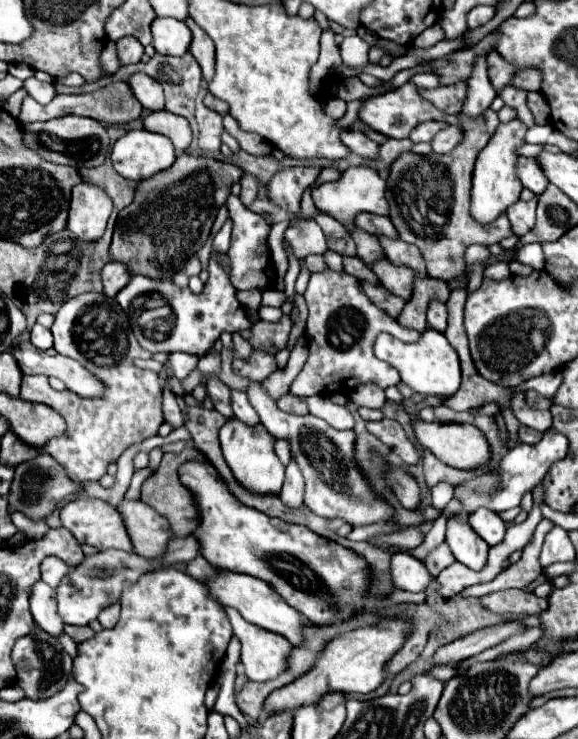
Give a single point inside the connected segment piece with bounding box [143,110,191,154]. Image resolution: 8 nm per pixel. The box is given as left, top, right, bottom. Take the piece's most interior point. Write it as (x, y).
(176, 128)

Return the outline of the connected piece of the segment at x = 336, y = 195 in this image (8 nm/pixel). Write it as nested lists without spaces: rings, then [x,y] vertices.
[[[367,166],[347,168],[341,180],[321,184],[312,190],[311,196],[317,210],[321,210],[327,216],[333,216],[347,230],[351,224],[355,226],[355,216],[361,212],[379,214],[379,216],[389,214],[389,204],[385,198],[385,180],[379,174],[373,174],[373,168],[367,168]]]

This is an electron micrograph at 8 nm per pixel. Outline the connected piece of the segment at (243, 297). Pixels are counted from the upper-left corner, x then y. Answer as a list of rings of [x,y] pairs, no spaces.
[[[258,289],[243,291],[243,294],[236,294],[237,299],[242,306],[249,309],[257,310],[261,305],[261,291]]]

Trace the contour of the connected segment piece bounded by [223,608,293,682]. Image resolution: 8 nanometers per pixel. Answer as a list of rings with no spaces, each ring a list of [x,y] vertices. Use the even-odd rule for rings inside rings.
[[[233,608],[223,610],[233,626],[233,634],[241,642],[241,664],[245,676],[255,682],[277,678],[287,668],[287,656],[293,648],[289,640],[243,620]]]

